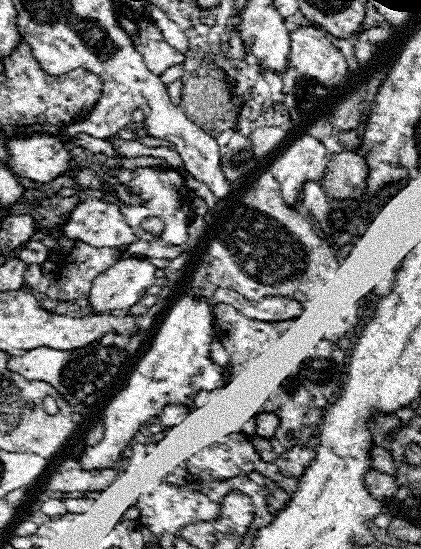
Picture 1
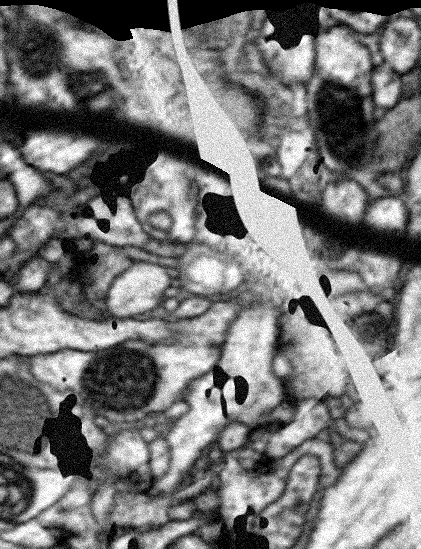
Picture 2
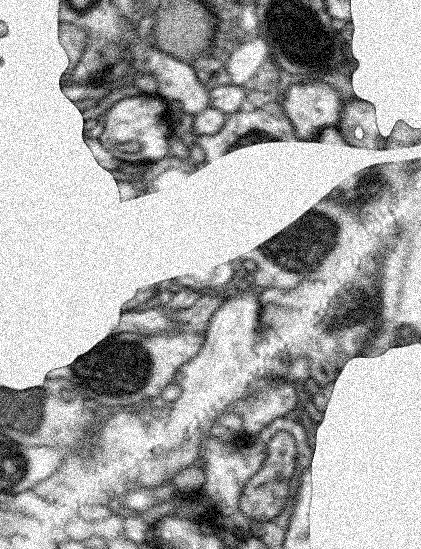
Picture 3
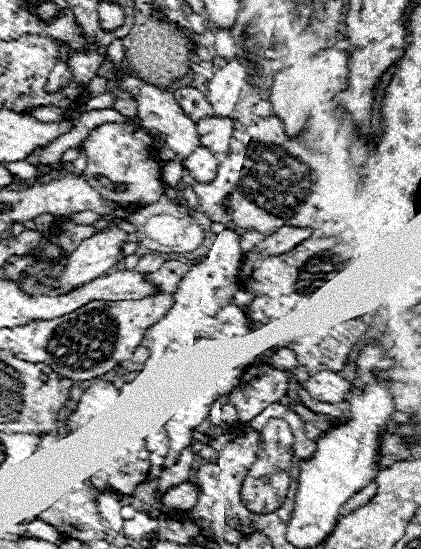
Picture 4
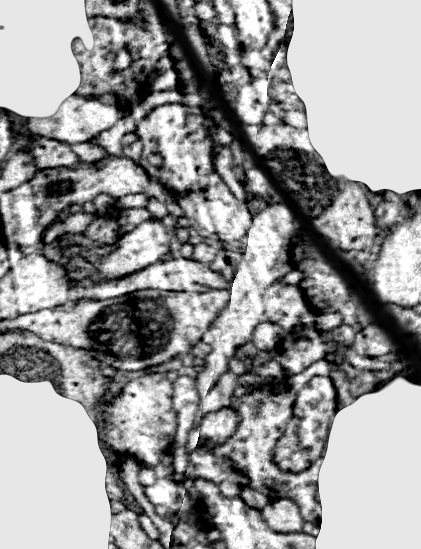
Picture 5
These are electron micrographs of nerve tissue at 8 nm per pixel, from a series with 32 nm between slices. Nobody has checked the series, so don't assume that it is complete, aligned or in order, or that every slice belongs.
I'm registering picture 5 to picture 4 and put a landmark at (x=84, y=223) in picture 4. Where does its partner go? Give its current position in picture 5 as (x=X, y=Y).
(x=138, y=206)

